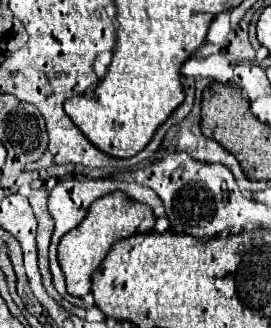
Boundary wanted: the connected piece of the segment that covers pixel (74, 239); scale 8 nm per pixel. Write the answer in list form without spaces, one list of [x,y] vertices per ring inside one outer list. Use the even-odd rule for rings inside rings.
[[[113,191],[91,203],[85,219],[61,237],[59,243],[59,263],[67,279],[67,291],[75,297],[85,297],[91,291],[91,275],[105,259],[109,247],[133,233],[149,233],[155,227],[155,215],[149,205],[137,203],[121,191]]]

